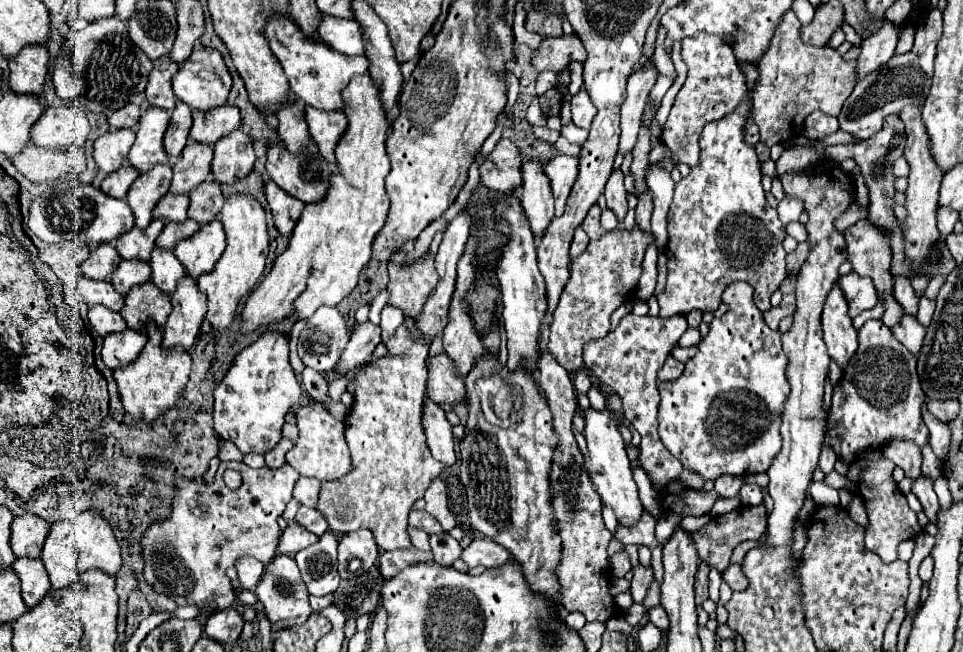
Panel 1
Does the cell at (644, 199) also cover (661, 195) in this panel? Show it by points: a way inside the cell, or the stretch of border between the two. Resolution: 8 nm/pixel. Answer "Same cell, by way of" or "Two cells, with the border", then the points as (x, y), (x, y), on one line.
Two cells, with the border (647, 190), (650, 190), (651, 200), (653, 203), (650, 233)

